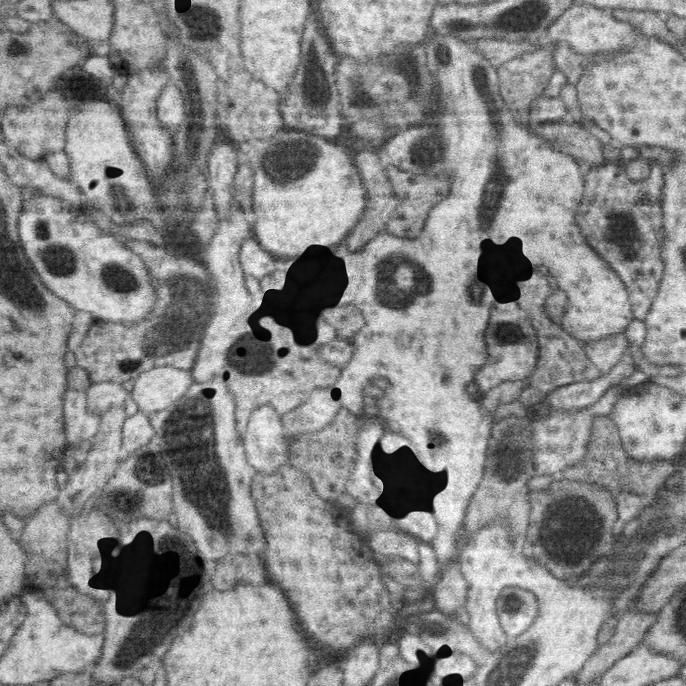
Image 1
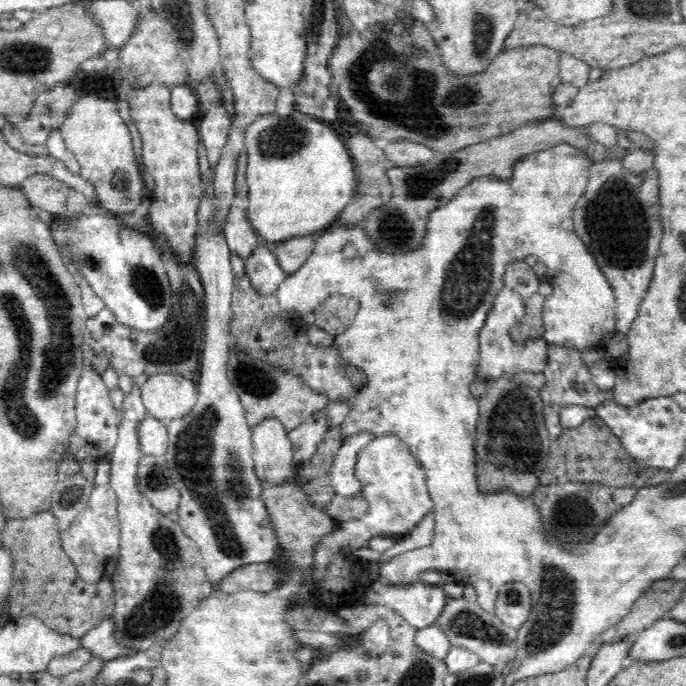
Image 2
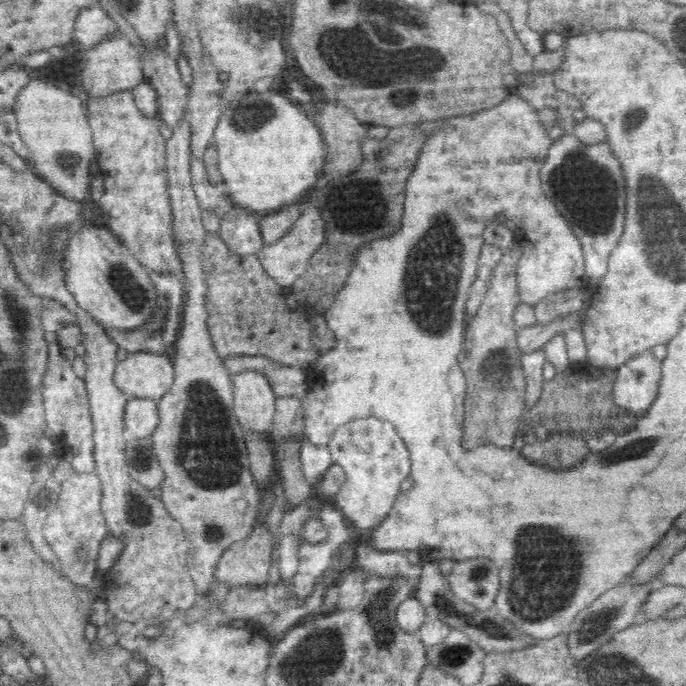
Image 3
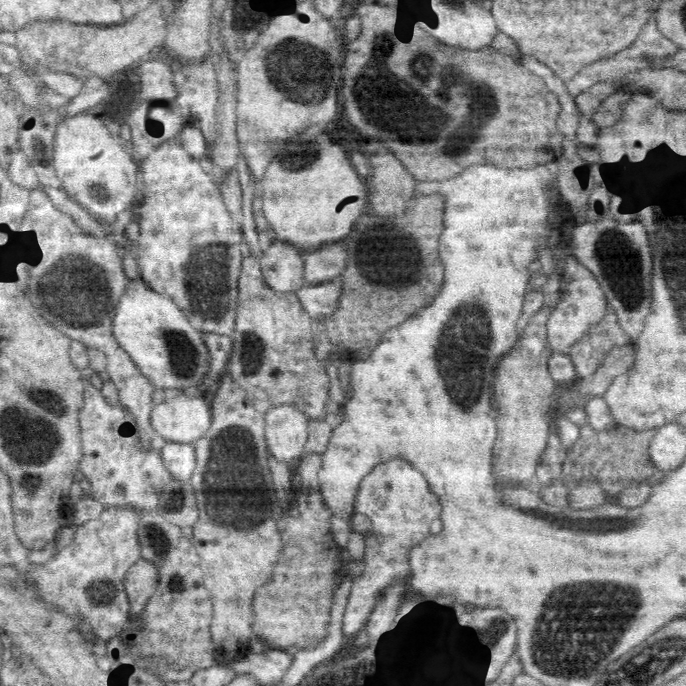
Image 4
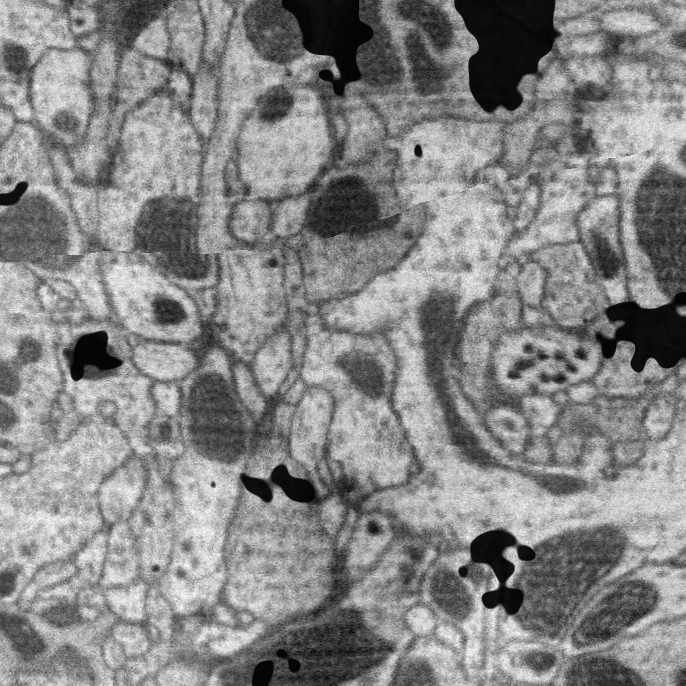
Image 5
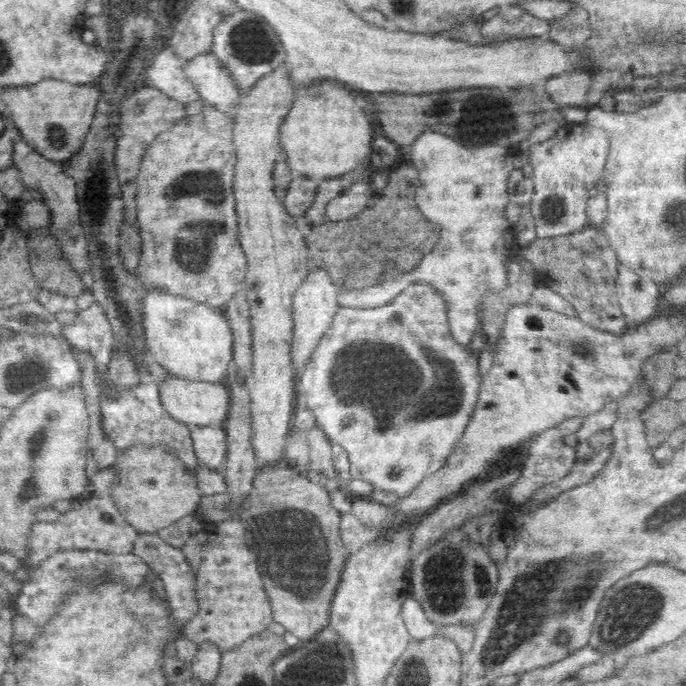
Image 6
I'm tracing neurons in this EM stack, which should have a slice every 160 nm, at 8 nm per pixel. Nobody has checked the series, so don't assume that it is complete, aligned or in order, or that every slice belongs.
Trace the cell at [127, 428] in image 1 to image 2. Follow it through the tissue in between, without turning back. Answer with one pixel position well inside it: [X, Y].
[155, 439]

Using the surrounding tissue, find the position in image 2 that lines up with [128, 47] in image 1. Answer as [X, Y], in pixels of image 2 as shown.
[134, 47]

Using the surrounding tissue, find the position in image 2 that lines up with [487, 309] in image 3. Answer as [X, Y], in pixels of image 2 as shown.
[507, 338]

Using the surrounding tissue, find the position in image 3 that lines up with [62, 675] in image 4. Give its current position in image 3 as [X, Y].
[42, 635]

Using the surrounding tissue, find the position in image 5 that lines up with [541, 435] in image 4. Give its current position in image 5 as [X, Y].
[516, 395]

